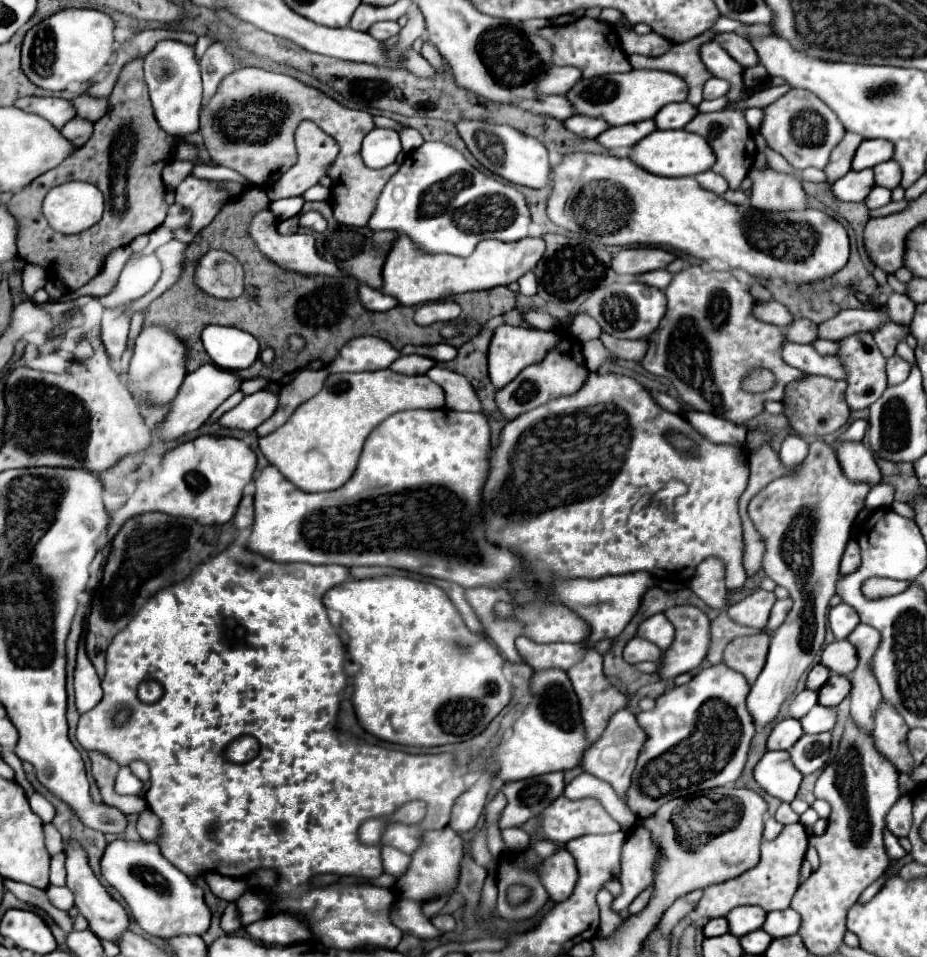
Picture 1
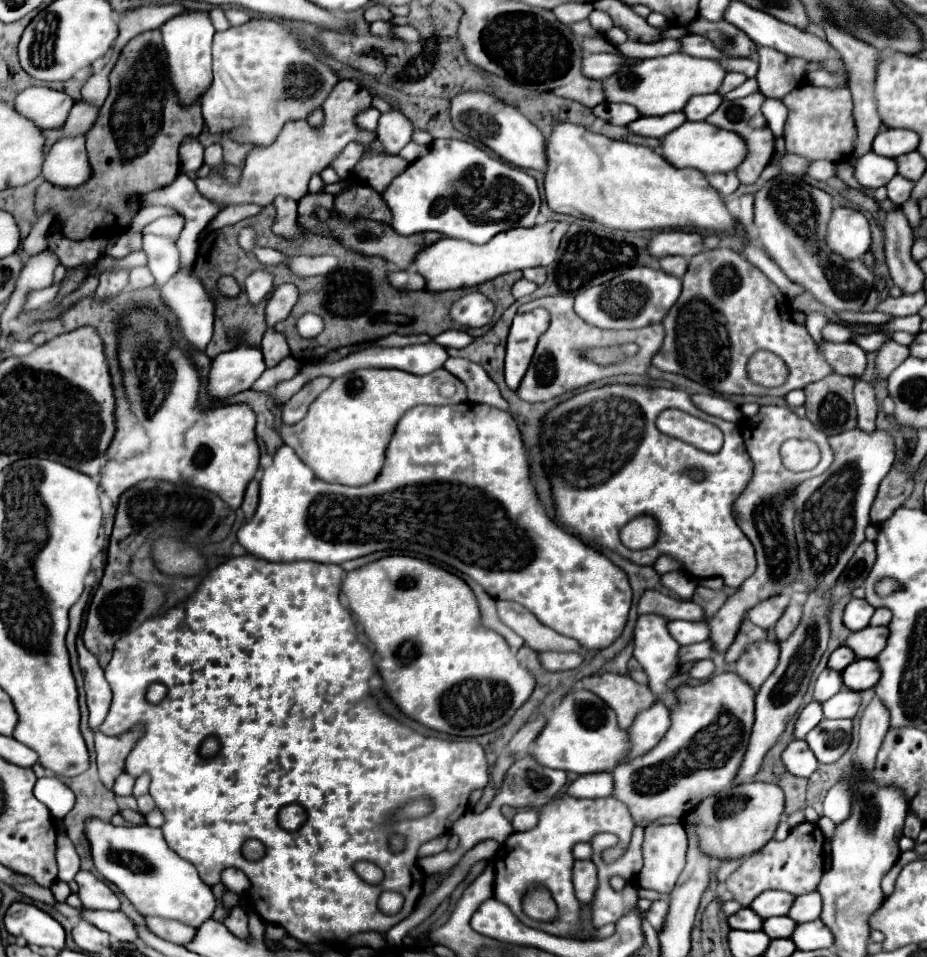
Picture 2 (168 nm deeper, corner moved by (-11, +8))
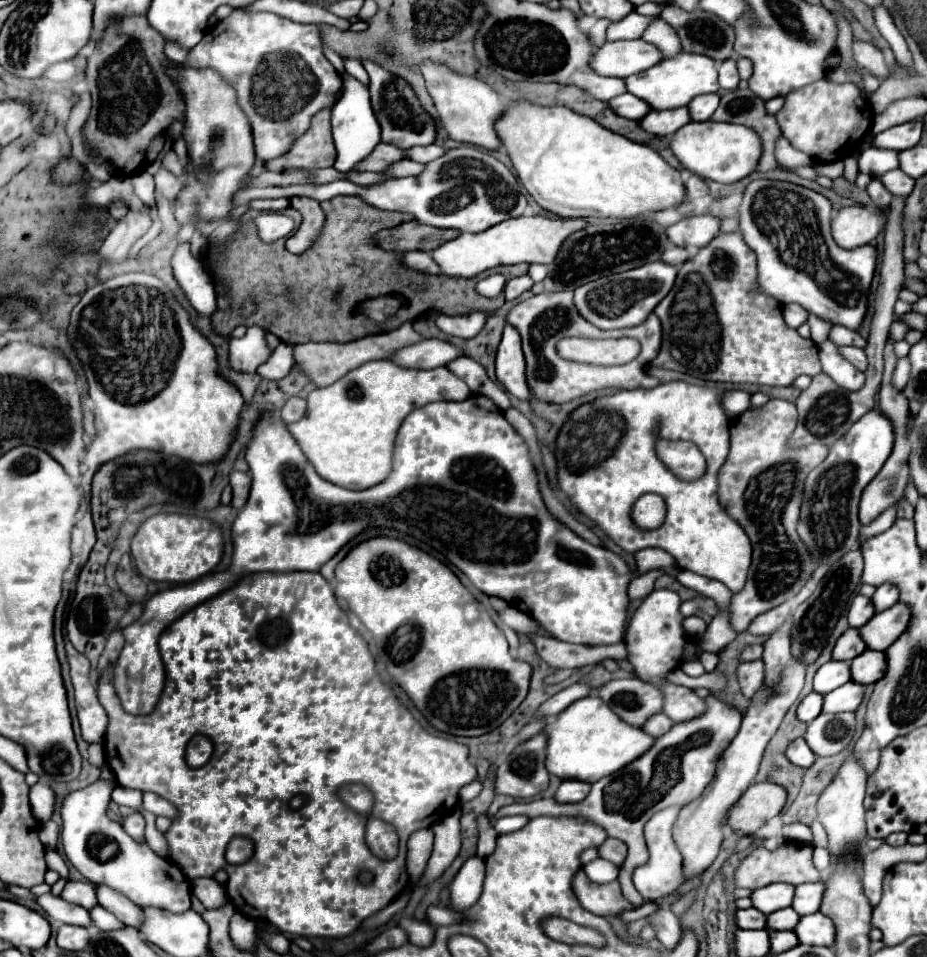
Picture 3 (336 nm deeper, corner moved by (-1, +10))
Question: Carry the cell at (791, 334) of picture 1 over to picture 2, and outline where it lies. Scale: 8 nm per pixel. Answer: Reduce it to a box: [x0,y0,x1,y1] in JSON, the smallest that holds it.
[822,324,854,342]

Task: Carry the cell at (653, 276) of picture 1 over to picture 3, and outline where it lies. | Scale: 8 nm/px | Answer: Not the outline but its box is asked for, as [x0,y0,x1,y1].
[662,246,690,266]

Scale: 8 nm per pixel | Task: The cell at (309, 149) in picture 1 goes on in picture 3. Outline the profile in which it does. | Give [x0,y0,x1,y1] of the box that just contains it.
[354,142,404,172]

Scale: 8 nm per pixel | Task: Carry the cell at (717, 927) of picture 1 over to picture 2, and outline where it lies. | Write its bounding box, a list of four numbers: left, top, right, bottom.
[728,908,764,930]

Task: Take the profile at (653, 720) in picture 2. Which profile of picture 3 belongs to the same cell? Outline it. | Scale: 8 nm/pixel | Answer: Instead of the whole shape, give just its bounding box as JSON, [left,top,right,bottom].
[642,712,672,738]

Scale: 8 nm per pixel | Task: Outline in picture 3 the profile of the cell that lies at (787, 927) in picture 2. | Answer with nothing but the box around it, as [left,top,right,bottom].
[766,908,800,930]

